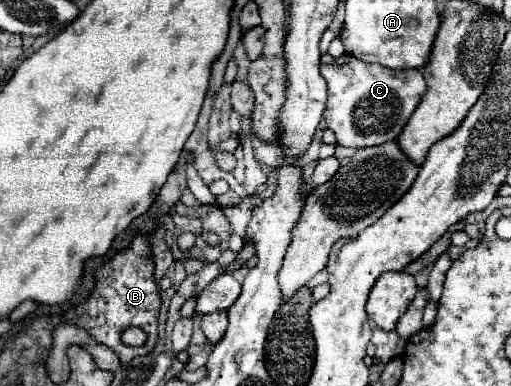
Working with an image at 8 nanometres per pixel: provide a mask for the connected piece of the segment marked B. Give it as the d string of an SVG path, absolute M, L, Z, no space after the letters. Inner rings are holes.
M137 234L123 252L117 252L107 264L95 270L95 288L85 300L81 300L79 306L71 310L71 318L81 328L85 328L97 342L107 344L119 356L121 364L127 364L135 356L149 354L155 348L159 340L159 330L157 330L159 308L161 308L161 296L155 282L151 242L149 242L149 236ZM129 326L141 328L149 340L143 346L123 344L121 334Z

